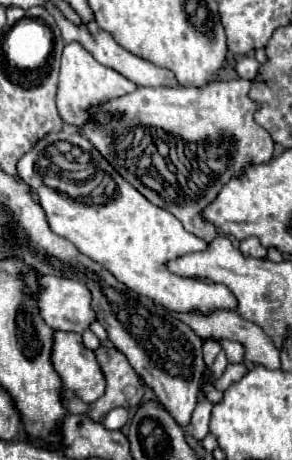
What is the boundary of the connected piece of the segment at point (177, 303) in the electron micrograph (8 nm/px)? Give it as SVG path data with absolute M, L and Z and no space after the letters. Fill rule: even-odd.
M67 124L60 132L47 134L41 143L37 143L27 155L19 159L17 163L19 177L29 187L37 189L41 207L47 215L47 221L53 233L69 239L83 255L101 263L131 291L137 291L137 295L145 295L147 299L153 299L155 303L163 305L173 313L211 315L215 309L223 309L223 311L237 309L237 299L225 285L179 277L167 269L167 263L171 259L177 259L195 251L205 251L207 243L197 235L185 231L181 221L175 215L149 203L123 177L117 177L117 195L105 205L83 205L83 203L77 203L75 199L69 199L67 195L61 195L59 191L45 187L40 174L35 171L37 155L41 155L41 151L45 151L48 145L60 140L66 140L83 151L89 151L93 159L103 159L83 135L79 135L74 127Z

